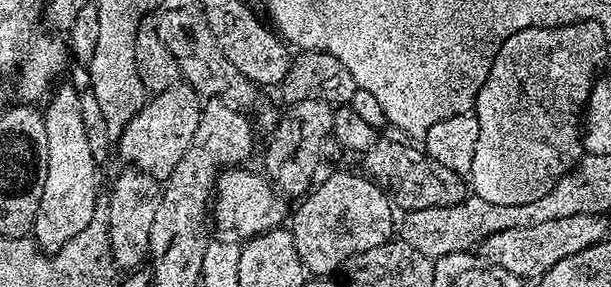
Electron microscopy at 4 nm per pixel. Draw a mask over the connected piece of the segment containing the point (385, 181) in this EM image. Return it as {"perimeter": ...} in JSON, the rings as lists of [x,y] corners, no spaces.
{"perimeter":[[[389,126],[377,138],[369,151],[363,152],[362,159],[363,174],[383,187],[394,200],[395,206],[399,210],[401,207],[404,213],[431,207],[453,207],[470,194],[465,176],[454,173],[454,169],[446,169],[446,165],[438,165],[438,161],[434,161],[434,157],[430,157],[419,142],[393,126]]]}

